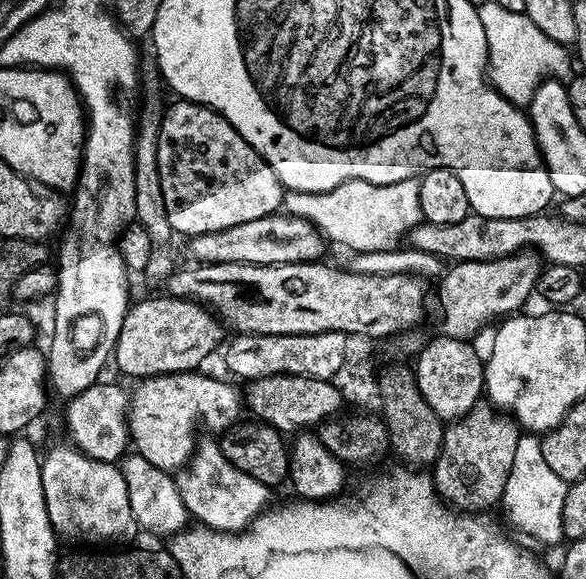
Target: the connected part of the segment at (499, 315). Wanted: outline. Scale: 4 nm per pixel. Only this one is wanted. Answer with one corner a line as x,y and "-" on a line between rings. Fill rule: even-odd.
520,252
492,262
454,263
451,271
442,275
443,283
439,286
439,302
443,305
442,333
449,338
471,340
486,322
494,323
522,311
527,297
537,290
541,273
538,261
540,259
534,253

